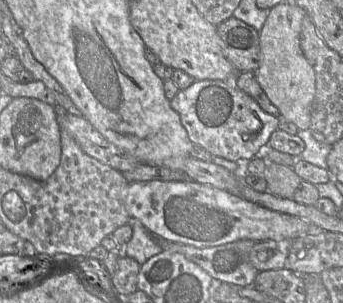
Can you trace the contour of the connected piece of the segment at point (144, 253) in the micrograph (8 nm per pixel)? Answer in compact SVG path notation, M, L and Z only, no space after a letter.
M137 218L129 219L133 229L130 241L123 247L124 256L135 259L140 265L163 251L155 236L151 234Z

